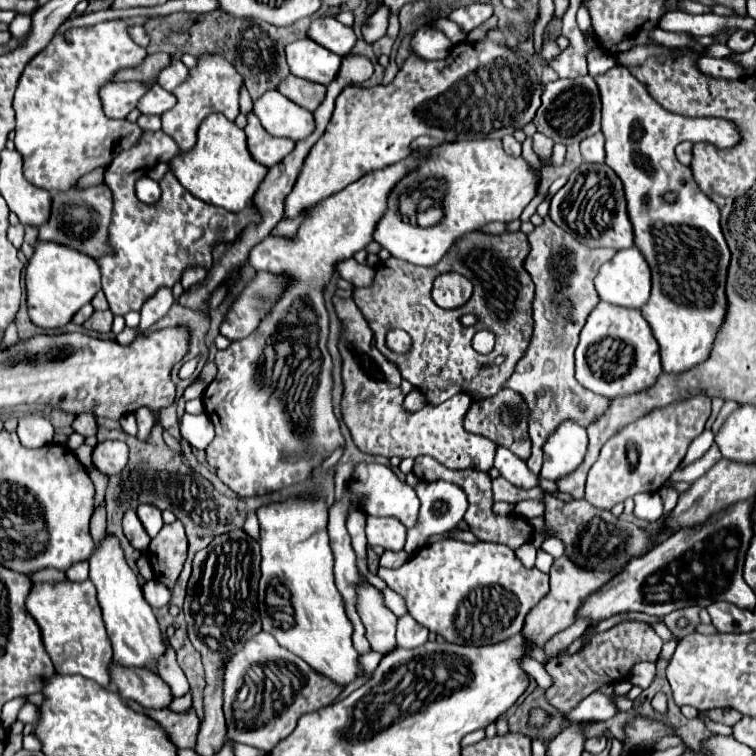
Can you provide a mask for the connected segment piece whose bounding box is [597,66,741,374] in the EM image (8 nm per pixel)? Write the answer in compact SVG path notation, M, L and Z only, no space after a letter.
M615 66L599 76L597 86L601 90L603 102L603 134L607 152L605 164L609 164L609 168L613 168L623 182L627 212L635 230L635 246L645 256L653 276L651 298L641 308L641 312L661 346L663 372L681 374L709 358L709 350L713 350L717 330L721 328L721 322L725 322L725 282L731 252L719 228L719 206L699 190L691 166L683 166L677 160L675 146L683 140L689 140L709 142L719 149L729 149L741 140L741 130L735 122L723 118L683 118L665 110L661 104L657 104L649 90L645 90L645 84L633 78L629 68L625 66Z

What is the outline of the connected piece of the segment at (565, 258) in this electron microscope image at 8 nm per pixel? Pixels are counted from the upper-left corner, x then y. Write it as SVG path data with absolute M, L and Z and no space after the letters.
M537 213L532 216L531 221L537 228L529 234L531 252L525 260L525 270L531 274L537 288L533 300L535 330L529 350L515 366L515 372L507 380L505 388L509 386L517 390L521 396L525 396L525 402L529 404L529 434L533 440L533 454L527 460L527 466L533 474L539 474L543 446L549 434L557 426L561 426L561 422L573 420L579 426L587 428L593 418L599 418L609 408L609 398L585 390L575 380L573 354L589 312L599 304L599 294L593 286L593 278L599 266L611 260L617 250L583 246L565 230L555 226L549 218L545 218L543 222Z

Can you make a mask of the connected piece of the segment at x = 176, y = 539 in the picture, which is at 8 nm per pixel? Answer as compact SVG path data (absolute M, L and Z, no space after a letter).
M175 520L161 528L161 532L149 544L149 558L155 578L167 588L173 588L187 558L185 526Z

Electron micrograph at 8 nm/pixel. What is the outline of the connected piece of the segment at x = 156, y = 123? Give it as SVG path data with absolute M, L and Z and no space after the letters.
M139 116L137 124L143 130L161 130L161 116Z

